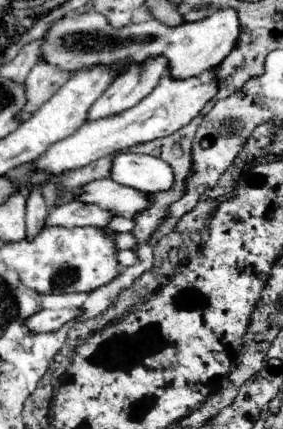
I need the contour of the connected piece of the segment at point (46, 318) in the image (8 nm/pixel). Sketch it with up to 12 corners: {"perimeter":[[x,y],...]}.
{"perimeter":[[80,308],[40,310],[26,320],[34,332],[54,332],[82,316]]}

